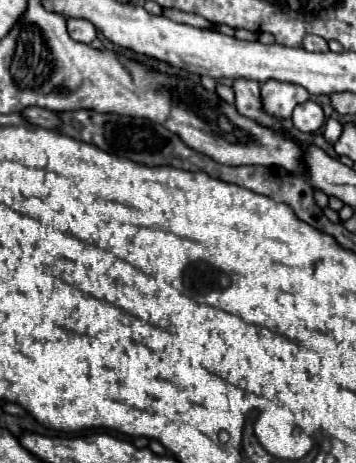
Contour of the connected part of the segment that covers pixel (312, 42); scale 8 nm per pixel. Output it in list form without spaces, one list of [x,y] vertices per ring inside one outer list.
[[[313,34],[305,36],[305,40],[303,40],[301,48],[303,48],[303,50],[307,50],[307,52],[327,52],[327,50],[329,50],[327,40],[325,40],[325,38],[321,38],[321,36],[313,36]]]

